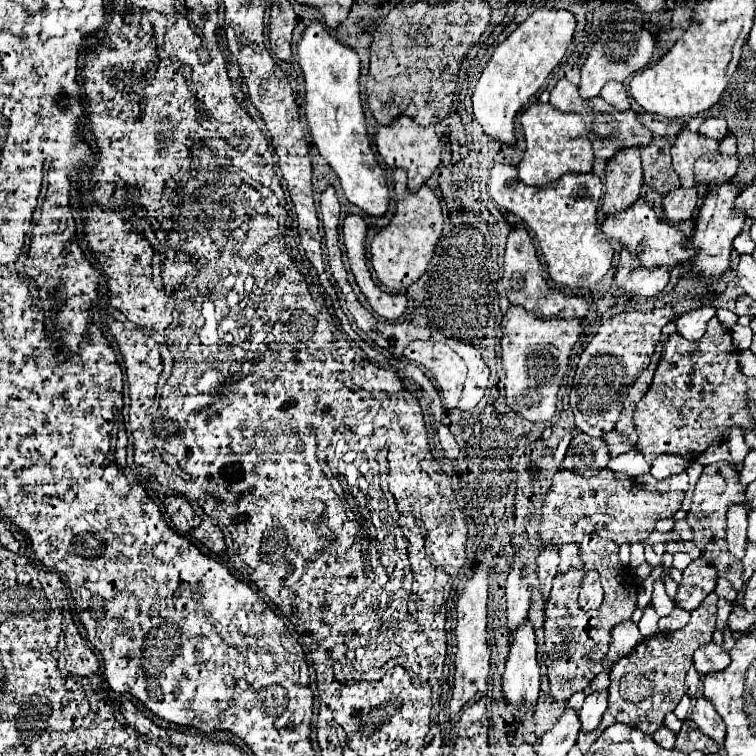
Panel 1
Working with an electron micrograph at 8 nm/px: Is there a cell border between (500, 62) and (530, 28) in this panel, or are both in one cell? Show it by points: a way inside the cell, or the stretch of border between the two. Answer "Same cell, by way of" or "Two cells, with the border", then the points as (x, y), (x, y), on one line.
Same cell, by way of (514, 43)

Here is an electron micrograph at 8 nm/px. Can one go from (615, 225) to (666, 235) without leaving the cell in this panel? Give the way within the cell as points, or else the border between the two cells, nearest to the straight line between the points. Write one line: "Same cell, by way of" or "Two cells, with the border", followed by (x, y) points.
Same cell, by way of (640, 227)

